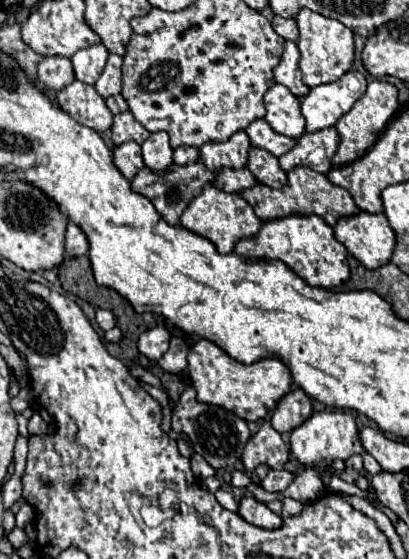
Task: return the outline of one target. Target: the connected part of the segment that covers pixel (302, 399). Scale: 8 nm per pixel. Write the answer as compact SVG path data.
M295 389L291 393L287 393L277 409L273 411L271 417L271 425L279 431L293 431L295 427L299 427L303 421L307 421L313 413L313 405L311 405L311 397L303 391L303 389Z

